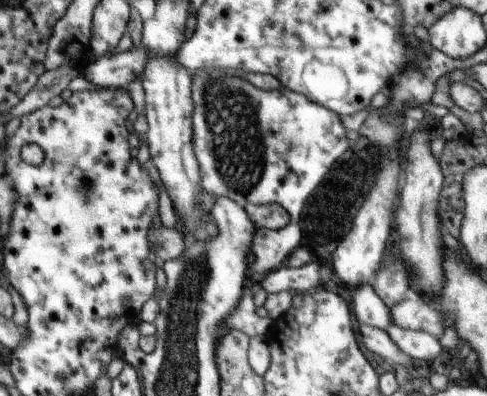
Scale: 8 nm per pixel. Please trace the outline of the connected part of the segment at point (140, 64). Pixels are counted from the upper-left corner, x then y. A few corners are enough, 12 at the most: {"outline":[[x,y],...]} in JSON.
{"outline":[[141,43],[94,60],[82,76],[101,88],[126,88],[143,76]]}

